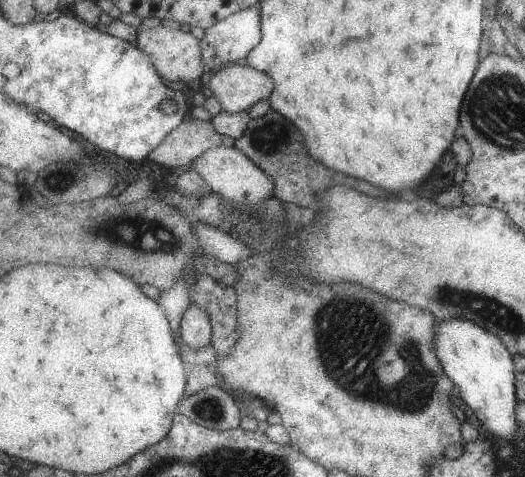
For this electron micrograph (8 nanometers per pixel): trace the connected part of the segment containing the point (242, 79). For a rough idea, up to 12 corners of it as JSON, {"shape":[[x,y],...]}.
{"shape":[[227,64],[208,87],[229,113],[247,111],[275,89],[269,74]]}

